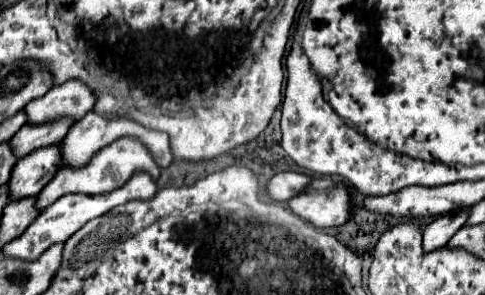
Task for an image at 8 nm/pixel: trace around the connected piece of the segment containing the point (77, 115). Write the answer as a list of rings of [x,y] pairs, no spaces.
[[[71,79],[63,85],[51,87],[51,91],[47,91],[43,97],[27,103],[25,111],[29,123],[45,123],[63,115],[77,121],[93,109],[95,101],[97,95],[87,85],[83,85],[83,81]]]

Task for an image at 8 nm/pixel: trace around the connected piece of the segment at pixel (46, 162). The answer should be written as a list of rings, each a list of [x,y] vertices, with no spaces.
[[[61,145],[41,147],[39,151],[33,151],[19,159],[15,165],[15,171],[11,171],[9,187],[13,199],[23,197],[35,197],[41,193],[41,189],[55,177],[55,173],[61,169]]]

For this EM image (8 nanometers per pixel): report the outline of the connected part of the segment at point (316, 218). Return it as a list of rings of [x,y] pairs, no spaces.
[[[329,177],[313,179],[309,187],[289,201],[295,215],[311,221],[315,227],[337,227],[349,221],[353,205],[347,185]]]

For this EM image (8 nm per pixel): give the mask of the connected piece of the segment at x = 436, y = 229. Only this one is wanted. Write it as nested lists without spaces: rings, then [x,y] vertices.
[[[467,209],[433,219],[423,231],[423,249],[433,251],[433,249],[445,247],[449,243],[449,239],[467,223],[467,219],[469,219]]]

